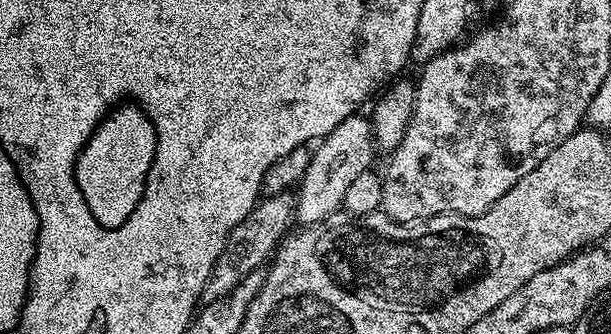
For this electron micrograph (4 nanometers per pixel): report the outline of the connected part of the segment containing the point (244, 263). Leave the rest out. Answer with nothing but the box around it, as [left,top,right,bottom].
[202,191,295,304]

